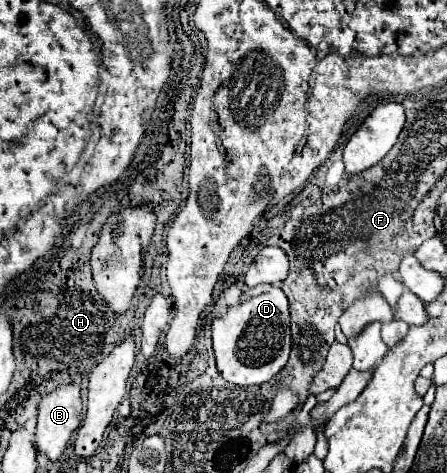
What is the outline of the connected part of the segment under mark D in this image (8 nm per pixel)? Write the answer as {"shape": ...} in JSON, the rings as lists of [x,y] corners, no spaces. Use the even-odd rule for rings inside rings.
{"shape":[[[259,284],[241,294],[239,302],[219,314],[213,324],[213,350],[219,374],[237,386],[269,382],[289,358],[291,316],[285,292],[271,284]]]}

